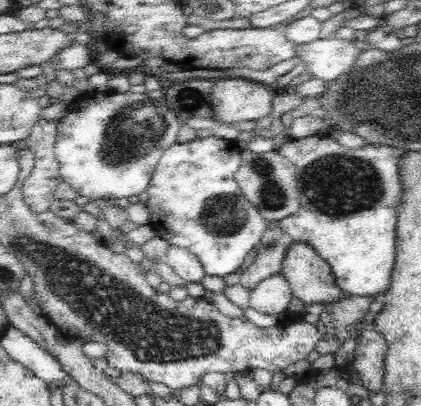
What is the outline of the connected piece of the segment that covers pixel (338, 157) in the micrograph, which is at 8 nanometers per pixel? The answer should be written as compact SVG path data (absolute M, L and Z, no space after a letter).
M332 131L288 139L278 151L294 163L297 174L296 194L301 200L301 208L278 221L280 229L290 235L292 242L304 242L312 246L331 268L337 287L349 296L380 296L389 290L396 257L397 207L401 194L401 178L398 161L404 149L368 143L353 150L343 147L332 139Z

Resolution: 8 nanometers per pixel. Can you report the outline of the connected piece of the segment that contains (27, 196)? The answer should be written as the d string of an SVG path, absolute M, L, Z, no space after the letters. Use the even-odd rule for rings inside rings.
M40 119L25 138L32 150L33 168L23 180L22 195L33 214L50 211L52 192L62 182L60 163L54 152L56 131L56 122Z

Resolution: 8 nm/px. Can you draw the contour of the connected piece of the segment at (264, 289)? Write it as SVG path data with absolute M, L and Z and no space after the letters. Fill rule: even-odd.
M278 272L272 278L262 280L249 292L249 304L258 312L283 316L292 297L291 285L285 280L282 272Z

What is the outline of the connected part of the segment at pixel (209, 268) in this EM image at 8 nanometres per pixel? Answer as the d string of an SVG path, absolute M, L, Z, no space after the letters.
M211 132L203 133L196 140L173 144L160 157L147 188L147 208L151 217L149 225L169 245L189 252L200 260L206 276L230 276L243 268L262 242L264 230L268 228L260 210L252 205L241 191L235 172L241 162L241 151L233 136L215 137Z

